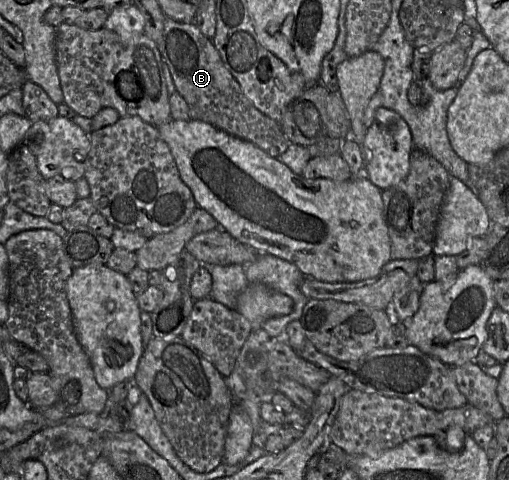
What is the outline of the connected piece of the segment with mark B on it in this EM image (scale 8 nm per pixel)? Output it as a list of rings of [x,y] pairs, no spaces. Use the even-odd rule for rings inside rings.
[[[165,19],[157,47],[167,65],[178,94],[185,100],[192,120],[212,125],[232,136],[251,142],[269,156],[283,154],[291,142],[280,123],[261,113],[242,93],[240,85],[223,64],[212,41],[193,23]]]

